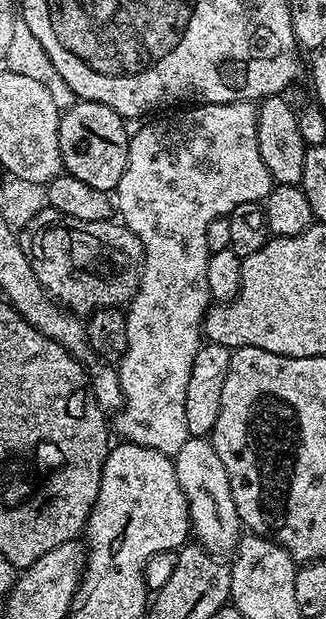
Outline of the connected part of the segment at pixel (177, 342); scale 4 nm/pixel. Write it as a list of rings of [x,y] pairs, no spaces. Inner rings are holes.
[[[248,100],[231,102],[230,104],[203,104],[197,108],[189,108],[178,116],[169,116],[166,120],[157,120],[154,124],[145,124],[138,132],[132,133],[129,142],[127,170],[123,170],[123,178],[119,178],[119,186],[115,189],[115,208],[126,228],[137,235],[141,243],[143,259],[141,275],[137,282],[137,293],[127,305],[126,328],[127,346],[119,363],[116,365],[117,378],[121,387],[123,407],[112,417],[111,424],[122,441],[139,446],[147,446],[151,450],[159,450],[170,458],[179,454],[183,444],[190,438],[187,430],[187,410],[183,410],[183,401],[187,399],[187,378],[191,378],[191,362],[195,362],[197,349],[203,343],[203,325],[205,314],[211,307],[207,290],[207,262],[211,245],[209,245],[209,227],[217,219],[228,217],[231,210],[240,204],[255,204],[264,201],[269,191],[274,188],[273,179],[269,176],[267,166],[263,166],[263,158],[259,158],[259,140],[257,138],[257,104]]]

